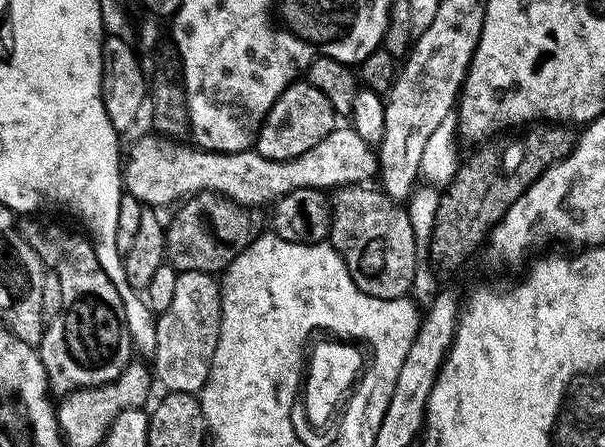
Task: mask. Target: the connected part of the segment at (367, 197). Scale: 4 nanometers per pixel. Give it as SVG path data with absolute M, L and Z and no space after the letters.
M370 184L339 186L329 195L330 236L329 243L344 260L356 288L368 296L384 300L407 297L413 291L414 277L420 265L420 247L412 232L412 220L405 205L394 202L381 189L373 190Z

